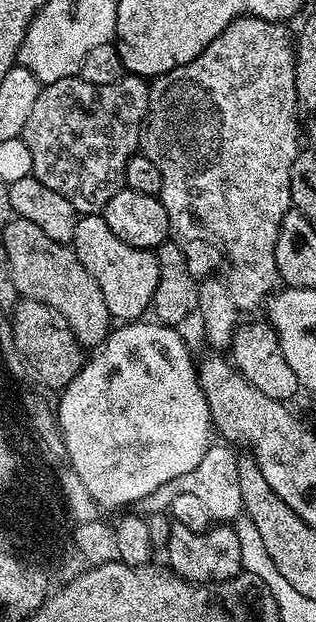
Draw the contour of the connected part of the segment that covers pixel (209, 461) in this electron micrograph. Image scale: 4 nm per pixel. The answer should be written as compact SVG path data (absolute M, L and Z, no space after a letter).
M215 443L209 447L207 453L203 455L203 460L199 461L199 464L195 465L195 469L191 469L190 473L185 473L182 477L161 485L155 489L154 493L141 498L135 505L136 510L144 515L166 512L170 510L172 501L177 495L188 493L204 502L212 520L223 523L234 522L244 510L239 484L238 456L231 451L233 449L230 446L218 444Z

